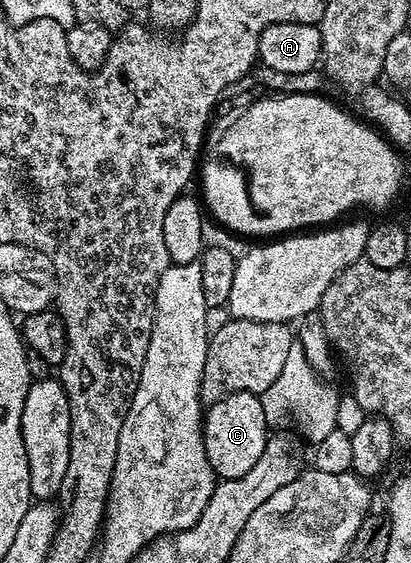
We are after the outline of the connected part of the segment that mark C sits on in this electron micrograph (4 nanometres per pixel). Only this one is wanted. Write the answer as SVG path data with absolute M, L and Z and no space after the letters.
M237 392L206 407L203 420L203 443L209 464L220 479L240 478L261 460L269 437L269 423L265 418L262 400L258 394Z

